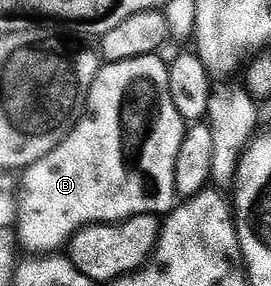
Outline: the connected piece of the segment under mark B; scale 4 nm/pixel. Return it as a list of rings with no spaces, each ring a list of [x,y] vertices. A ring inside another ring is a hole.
[[[145,54],[139,58],[106,62],[98,71],[84,106],[88,113],[75,125],[74,131],[57,148],[48,152],[48,156],[21,171],[20,185],[16,190],[16,242],[22,250],[27,250],[27,255],[53,255],[85,226],[124,222],[141,214],[165,216],[179,201],[176,162],[188,124],[172,98],[167,59],[158,54]]]

